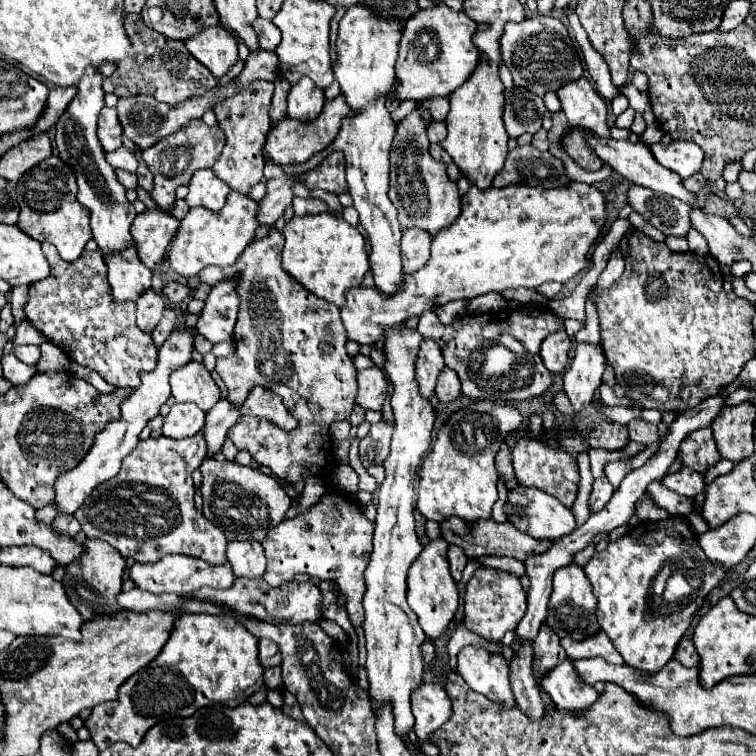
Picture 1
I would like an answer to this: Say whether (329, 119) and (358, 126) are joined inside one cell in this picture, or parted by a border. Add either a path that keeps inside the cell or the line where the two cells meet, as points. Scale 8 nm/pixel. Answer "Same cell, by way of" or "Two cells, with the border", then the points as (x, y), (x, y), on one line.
Two cells, with the border (283, 166), (303, 164), (332, 144), (338, 135), (342, 120), (347, 116), (352, 116), (352, 111), (347, 107), (347, 102), (344, 100), (342, 93)

